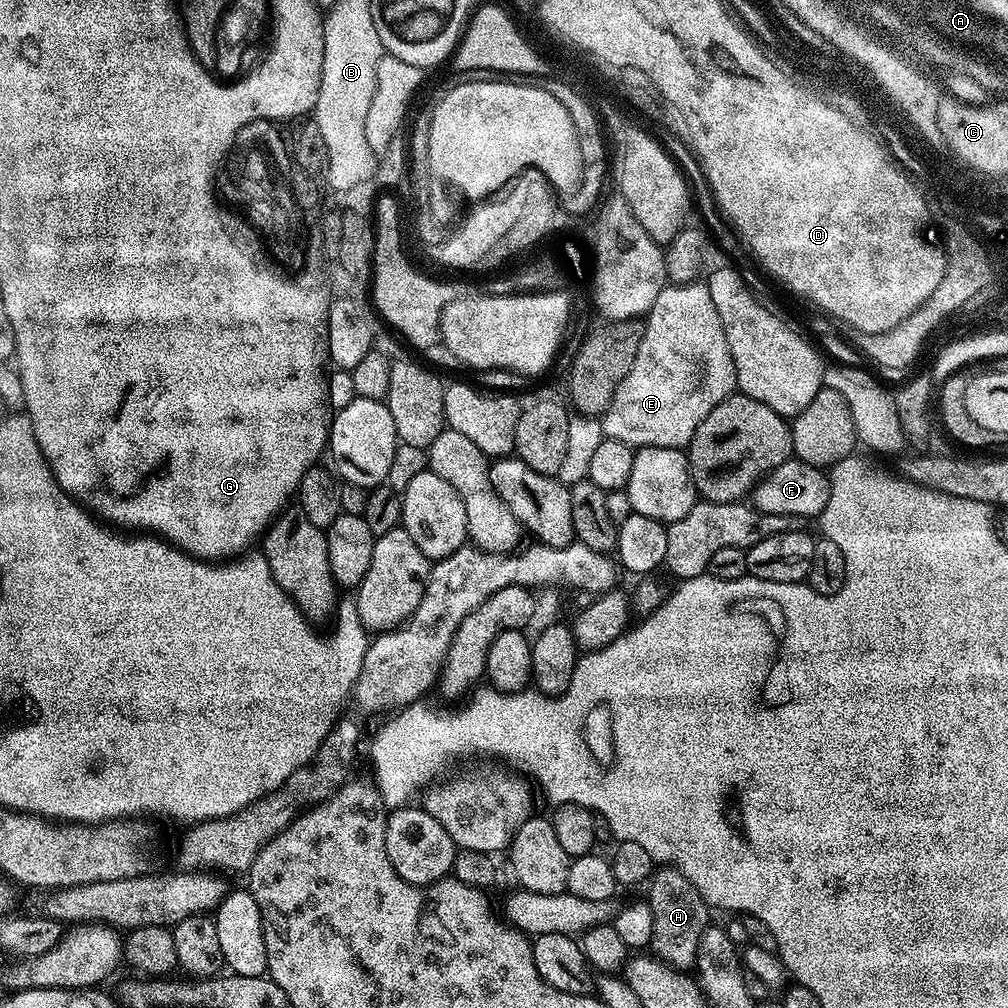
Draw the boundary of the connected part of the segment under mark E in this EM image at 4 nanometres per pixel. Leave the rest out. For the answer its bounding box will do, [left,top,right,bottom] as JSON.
[604,283,736,449]

